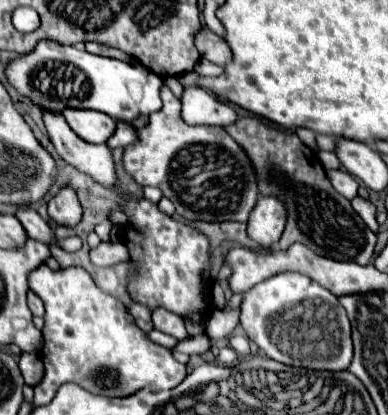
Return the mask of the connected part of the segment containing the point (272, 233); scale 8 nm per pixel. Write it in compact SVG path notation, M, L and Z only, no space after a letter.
M261 196L249 216L247 234L261 246L275 246L285 230L287 214L285 204L275 196Z

